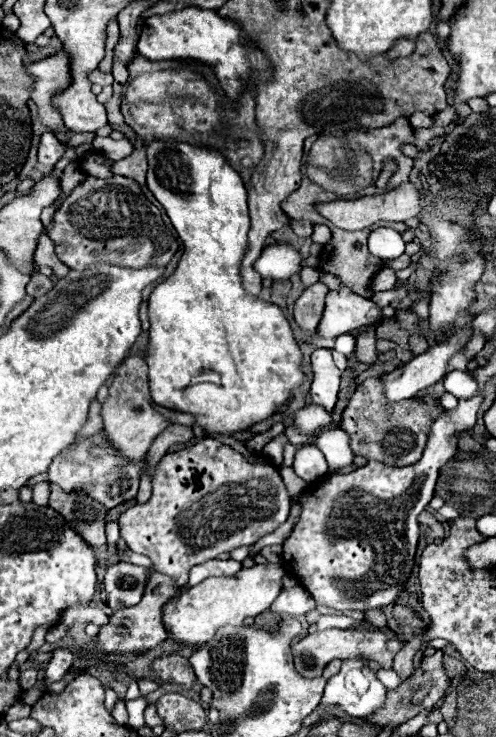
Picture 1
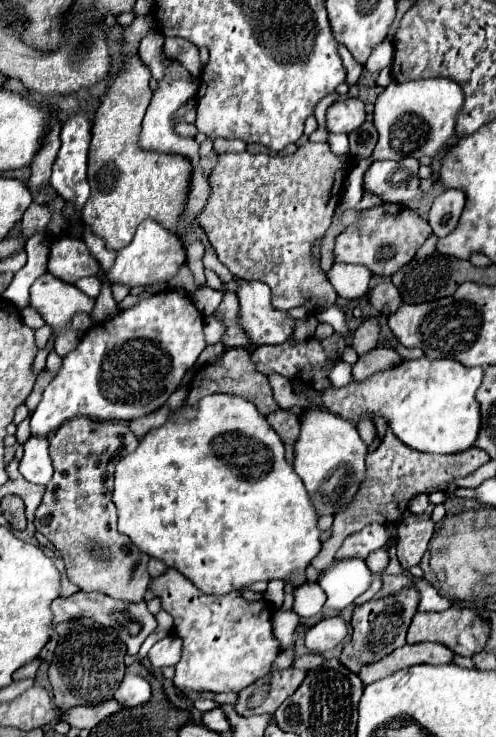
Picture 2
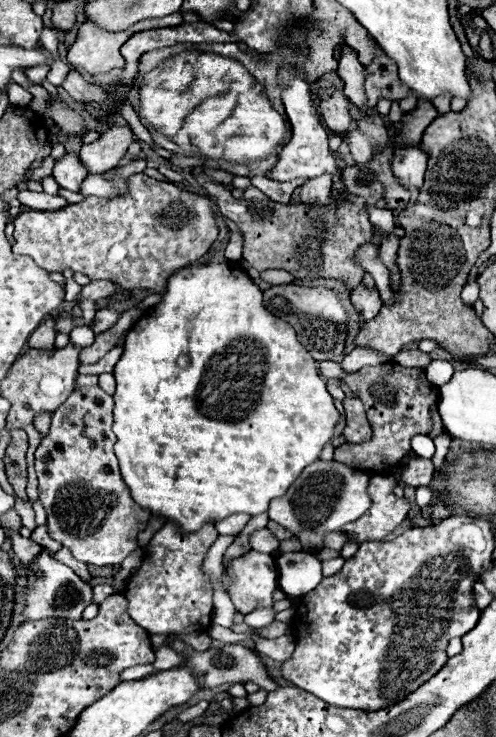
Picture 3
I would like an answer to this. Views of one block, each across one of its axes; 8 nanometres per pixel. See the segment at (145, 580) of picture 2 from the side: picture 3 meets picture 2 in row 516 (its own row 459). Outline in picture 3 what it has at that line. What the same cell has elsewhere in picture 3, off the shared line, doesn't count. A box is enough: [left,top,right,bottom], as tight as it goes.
[34,386,150,566]

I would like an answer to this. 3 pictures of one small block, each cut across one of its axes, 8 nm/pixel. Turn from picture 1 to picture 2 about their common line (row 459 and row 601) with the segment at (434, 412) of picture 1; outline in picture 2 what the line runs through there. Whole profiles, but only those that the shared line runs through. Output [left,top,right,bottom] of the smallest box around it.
[340,588,418,674]

